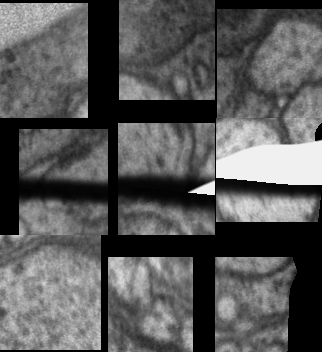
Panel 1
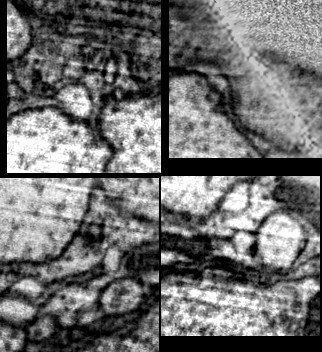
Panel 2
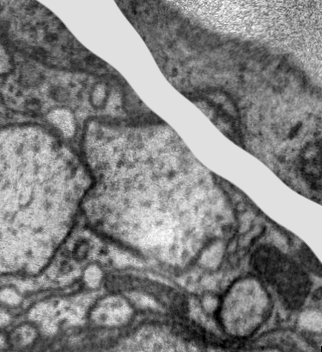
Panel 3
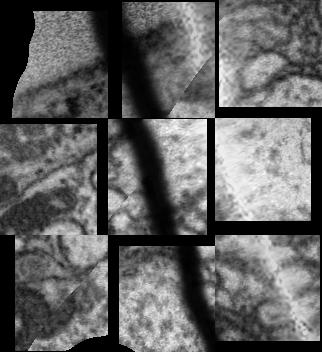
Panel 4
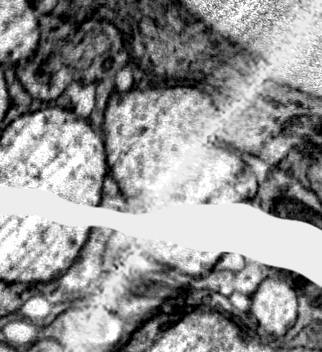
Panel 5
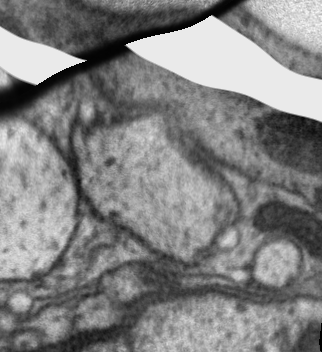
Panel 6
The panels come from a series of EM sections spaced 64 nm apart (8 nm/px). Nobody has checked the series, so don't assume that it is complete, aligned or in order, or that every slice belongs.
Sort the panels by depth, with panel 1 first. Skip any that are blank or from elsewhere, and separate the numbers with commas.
1, 6, 5, 4, 2, 3

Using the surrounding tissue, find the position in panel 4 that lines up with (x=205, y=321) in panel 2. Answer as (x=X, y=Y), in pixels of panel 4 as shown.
(x=172, y=312)

